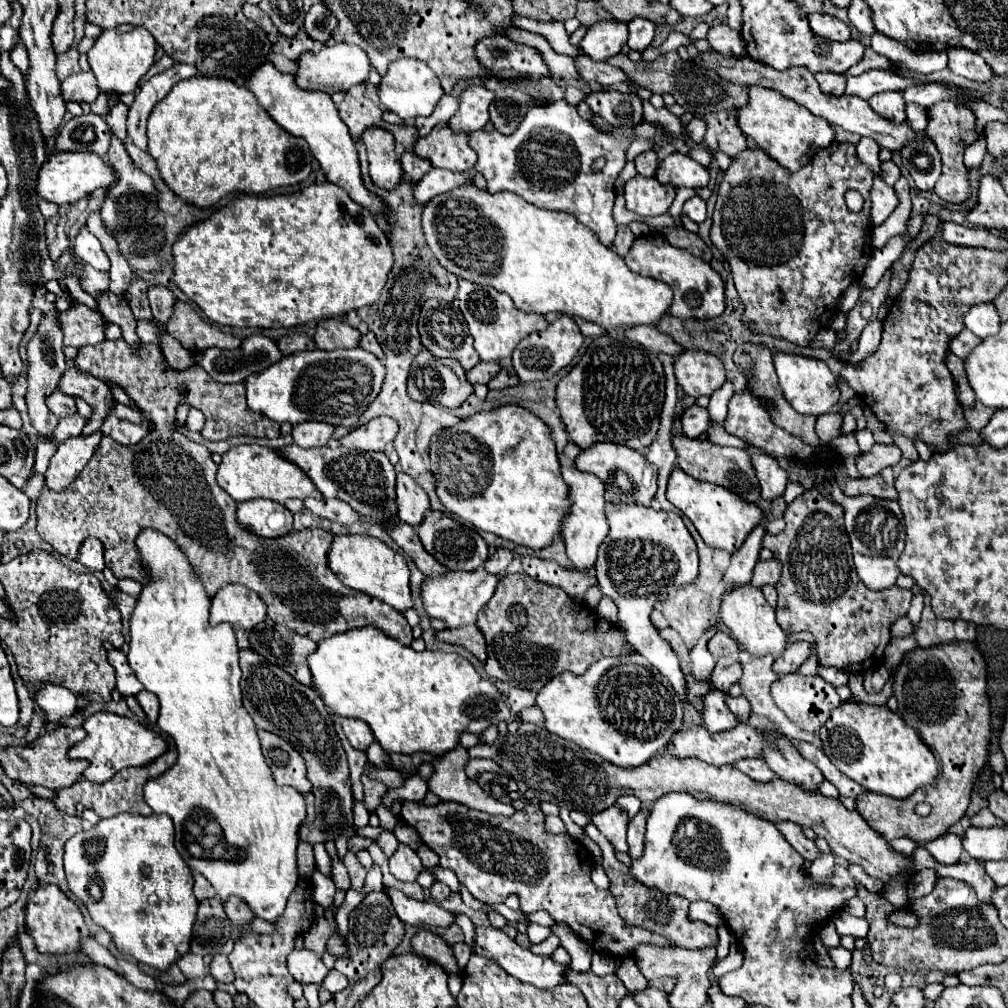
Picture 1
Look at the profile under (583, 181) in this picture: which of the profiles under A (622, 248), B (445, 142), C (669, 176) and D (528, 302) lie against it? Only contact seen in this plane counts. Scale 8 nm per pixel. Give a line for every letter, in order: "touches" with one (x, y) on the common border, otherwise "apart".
A: touches (614, 236)
B: touches (473, 151)
C: apart
D: touches (553, 209)

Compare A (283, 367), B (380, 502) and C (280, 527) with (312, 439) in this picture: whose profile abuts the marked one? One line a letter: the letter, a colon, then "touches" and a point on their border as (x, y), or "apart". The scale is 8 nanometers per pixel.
A: touches (315, 420)
B: touches (310, 447)
C: apart

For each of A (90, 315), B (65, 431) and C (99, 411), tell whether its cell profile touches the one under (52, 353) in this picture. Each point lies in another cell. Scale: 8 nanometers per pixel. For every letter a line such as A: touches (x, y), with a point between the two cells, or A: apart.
A: touches (59, 327)
B: touches (55, 428)
C: touches (62, 375)

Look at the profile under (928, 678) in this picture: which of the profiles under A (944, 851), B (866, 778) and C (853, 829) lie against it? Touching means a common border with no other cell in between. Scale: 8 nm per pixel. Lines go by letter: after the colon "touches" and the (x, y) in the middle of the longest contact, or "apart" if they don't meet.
A: touches (936, 837)
B: touches (932, 752)
C: touches (871, 827)

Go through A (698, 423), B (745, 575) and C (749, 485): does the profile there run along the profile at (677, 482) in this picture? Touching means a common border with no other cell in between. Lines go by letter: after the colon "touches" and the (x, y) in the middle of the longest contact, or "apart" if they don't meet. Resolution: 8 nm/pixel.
A: apart
B: touches (748, 535)
C: touches (716, 484)

